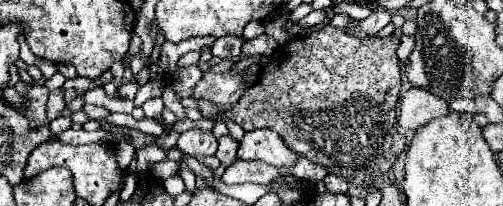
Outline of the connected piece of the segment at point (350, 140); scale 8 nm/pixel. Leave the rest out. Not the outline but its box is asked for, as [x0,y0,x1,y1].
[224,27,406,187]

